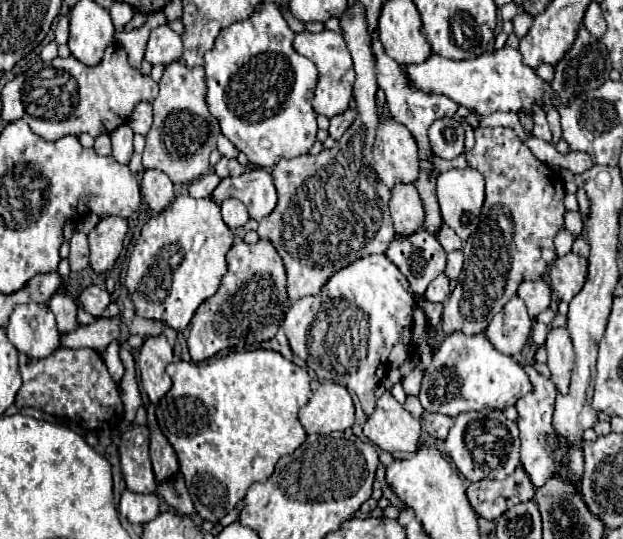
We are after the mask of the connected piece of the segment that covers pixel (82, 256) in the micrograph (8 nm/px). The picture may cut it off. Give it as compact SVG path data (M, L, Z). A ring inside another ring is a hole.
M76 231L70 239L70 255L68 255L68 261L70 261L70 269L76 273L76 271L82 271L90 265L90 259L88 259L88 239L84 233Z

